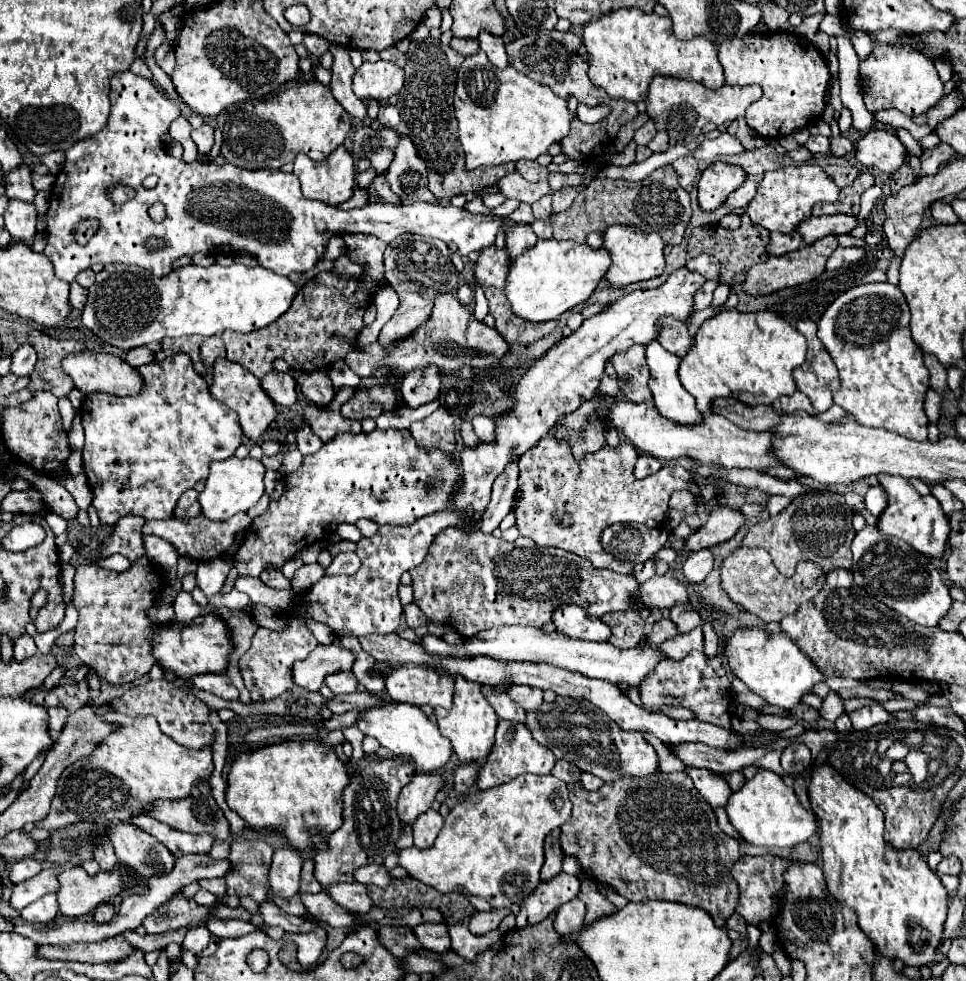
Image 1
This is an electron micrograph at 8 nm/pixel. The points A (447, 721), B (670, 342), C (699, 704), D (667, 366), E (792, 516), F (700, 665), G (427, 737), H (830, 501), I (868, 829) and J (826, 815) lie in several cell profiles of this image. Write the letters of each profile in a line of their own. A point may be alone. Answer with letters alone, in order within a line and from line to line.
A
B
C F
D
E H
G
I J

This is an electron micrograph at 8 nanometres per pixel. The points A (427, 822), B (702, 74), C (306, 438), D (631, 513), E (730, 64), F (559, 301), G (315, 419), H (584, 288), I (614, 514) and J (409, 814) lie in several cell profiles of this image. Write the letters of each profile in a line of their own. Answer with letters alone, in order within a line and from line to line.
A
B
C
D I
E
F H
G
J

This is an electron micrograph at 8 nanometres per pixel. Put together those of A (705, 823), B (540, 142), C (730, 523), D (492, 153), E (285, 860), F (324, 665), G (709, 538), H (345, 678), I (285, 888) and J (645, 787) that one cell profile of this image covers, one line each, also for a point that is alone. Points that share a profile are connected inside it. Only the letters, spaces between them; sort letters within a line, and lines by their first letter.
A J
B D
C G
E I
F
H

